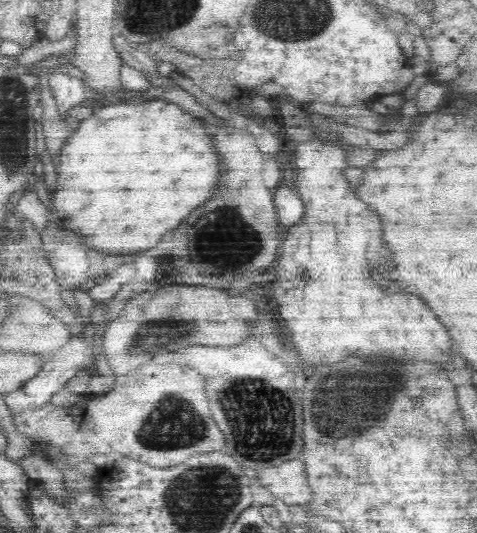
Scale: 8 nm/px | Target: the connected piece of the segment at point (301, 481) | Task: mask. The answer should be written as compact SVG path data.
M298 458L286 464L262 468L258 470L258 476L254 480L286 505L304 505L310 500L310 487L306 484L304 464Z

